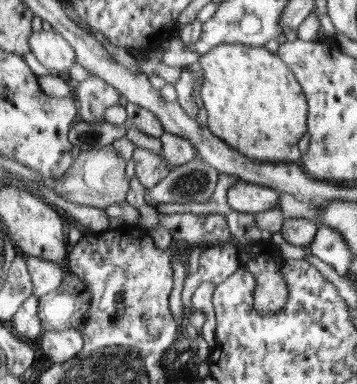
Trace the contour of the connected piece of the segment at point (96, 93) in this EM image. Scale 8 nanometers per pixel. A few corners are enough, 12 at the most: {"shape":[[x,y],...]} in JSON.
{"shape":[[98,76],[78,82],[78,119],[104,120],[119,91]]}

